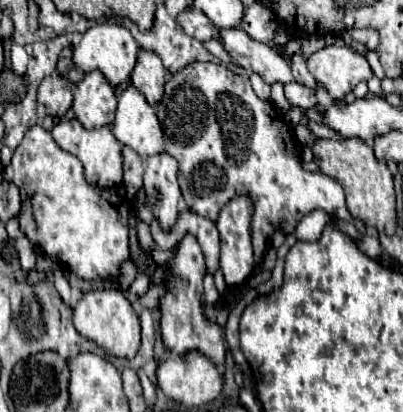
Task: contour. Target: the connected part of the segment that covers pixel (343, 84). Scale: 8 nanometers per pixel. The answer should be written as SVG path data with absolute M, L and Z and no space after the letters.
M325 46L323 50L315 52L315 54L309 58L307 68L309 68L309 72L311 72L321 84L325 84L327 92L329 92L333 98L341 98L343 94L351 92L359 82L363 82L363 80L367 82L367 80L373 76L373 70L371 70L367 58L361 56L361 54L357 54L355 50L351 50L351 48L347 48L347 46Z

